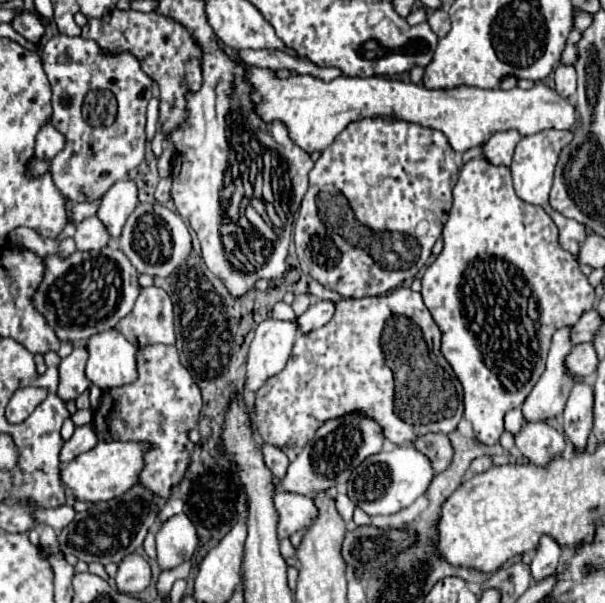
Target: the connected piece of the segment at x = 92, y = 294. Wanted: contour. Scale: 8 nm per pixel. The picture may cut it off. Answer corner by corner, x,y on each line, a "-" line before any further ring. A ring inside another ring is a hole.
104,246
98,256
96,252
74,252
64,260
56,254
48,254
42,262
44,276
32,296
32,304
56,332
60,342
80,344
94,334
112,330
118,320
132,310
138,298
138,272
122,250

